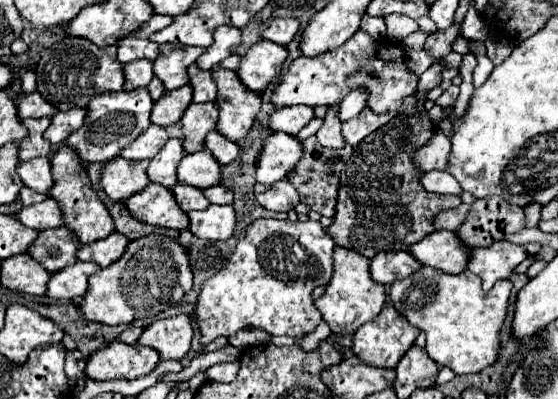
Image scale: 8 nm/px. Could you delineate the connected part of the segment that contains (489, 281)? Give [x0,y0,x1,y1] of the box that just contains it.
[468,241,526,291]

